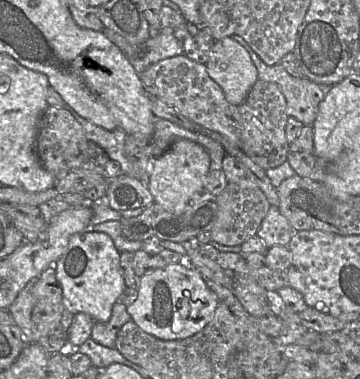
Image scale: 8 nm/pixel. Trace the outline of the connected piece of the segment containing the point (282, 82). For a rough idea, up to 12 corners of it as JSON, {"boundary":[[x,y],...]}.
{"boundary":[[242,37],[258,78],[279,86],[287,115],[312,127],[329,87],[267,65]]}

